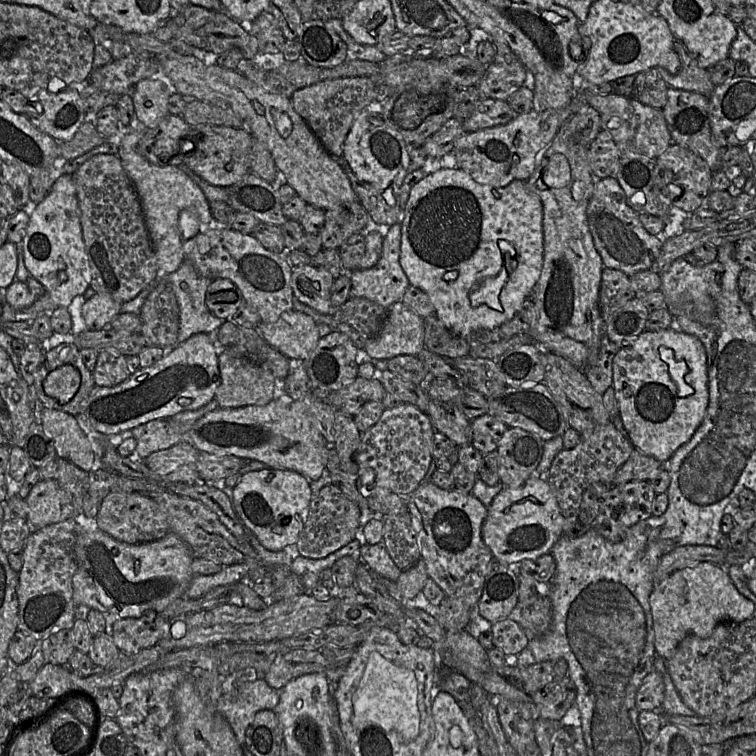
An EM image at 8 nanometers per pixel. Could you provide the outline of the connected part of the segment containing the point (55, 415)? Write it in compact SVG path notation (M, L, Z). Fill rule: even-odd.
M44 407L41 425L53 443L57 458L65 459L86 472L91 471L95 454L76 417Z

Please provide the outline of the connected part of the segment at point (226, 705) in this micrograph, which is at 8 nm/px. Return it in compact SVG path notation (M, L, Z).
M244 670L223 679L217 709L229 723L241 748L255 714L261 710L274 710L279 696L280 690L270 687L262 677L245 681Z

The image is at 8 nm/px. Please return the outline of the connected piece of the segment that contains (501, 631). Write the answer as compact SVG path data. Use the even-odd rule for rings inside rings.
M507 618L495 622L492 626L493 645L506 656L517 656L528 648L525 630L514 620Z

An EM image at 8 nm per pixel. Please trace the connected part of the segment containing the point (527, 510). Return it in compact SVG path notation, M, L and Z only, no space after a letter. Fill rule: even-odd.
M535 475L524 484L504 487L494 498L481 535L495 560L507 566L517 566L523 560L535 560L550 552L563 535L564 518L546 476Z

